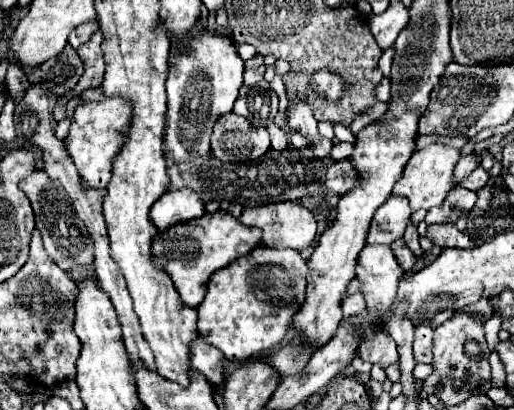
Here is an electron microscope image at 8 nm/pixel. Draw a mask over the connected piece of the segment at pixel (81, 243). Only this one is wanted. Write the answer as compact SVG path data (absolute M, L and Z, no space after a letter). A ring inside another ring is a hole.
M35 170L19 186L27 194L27 198L29 198L31 206L33 206L37 230L41 232L43 246L45 246L47 254L53 258L53 262L61 270L65 270L65 272L73 272L73 270L91 266L93 260L95 260L93 238L91 238L87 226L83 224L83 220L75 214L73 202L65 194L65 190L61 188L61 184L55 182L55 180L51 180L45 170Z

